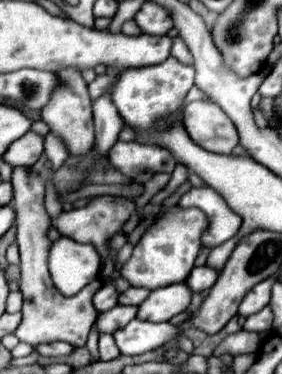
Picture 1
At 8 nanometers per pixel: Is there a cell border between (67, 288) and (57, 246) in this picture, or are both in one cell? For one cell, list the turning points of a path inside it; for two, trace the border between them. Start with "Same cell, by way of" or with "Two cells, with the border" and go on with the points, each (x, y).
Same cell, by way of (65, 267)

